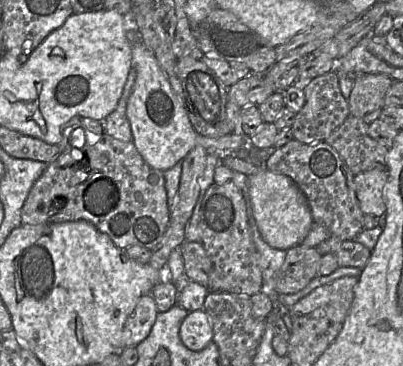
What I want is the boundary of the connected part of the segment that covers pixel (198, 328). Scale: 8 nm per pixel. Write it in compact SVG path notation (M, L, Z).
M204 310L189 312L180 326L179 336L188 349L203 350L213 339L212 323L207 313Z

